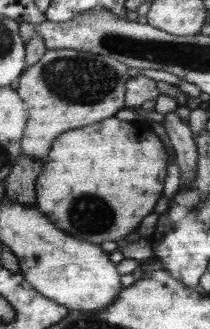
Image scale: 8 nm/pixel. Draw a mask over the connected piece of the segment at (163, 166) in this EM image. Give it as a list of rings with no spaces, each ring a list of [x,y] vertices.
[[[114,116],[82,127],[80,131],[68,131],[56,139],[56,147],[52,147],[52,155],[48,155],[48,161],[36,179],[38,209],[53,224],[77,239],[98,246],[104,242],[117,243],[134,231],[140,231],[148,215],[156,215],[160,199],[168,195],[168,175],[172,175],[172,160],[175,159],[176,152],[168,147],[168,139],[152,127],[152,121],[126,122]]]

